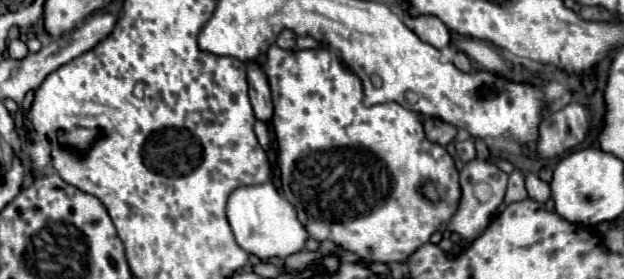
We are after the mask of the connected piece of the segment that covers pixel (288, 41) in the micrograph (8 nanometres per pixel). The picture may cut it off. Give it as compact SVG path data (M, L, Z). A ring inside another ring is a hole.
M283 29L277 37L277 45L281 49L295 49L295 39L297 39L297 35L291 29Z

